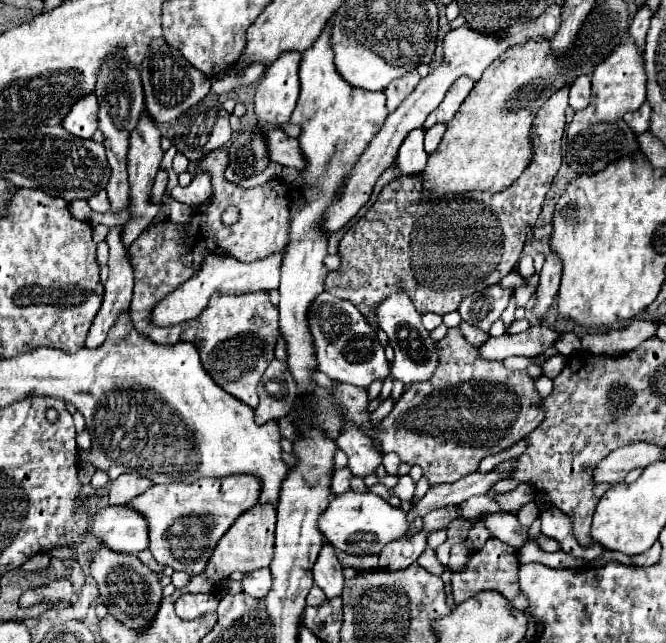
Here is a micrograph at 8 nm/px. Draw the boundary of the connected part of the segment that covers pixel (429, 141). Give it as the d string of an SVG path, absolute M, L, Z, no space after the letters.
M434 125L426 131L426 139L424 139L424 145L426 145L426 153L432 153L436 151L436 147L440 145L442 141L442 135L444 135L444 125Z

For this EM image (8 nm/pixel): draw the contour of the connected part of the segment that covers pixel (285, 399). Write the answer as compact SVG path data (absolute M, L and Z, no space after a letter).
M274 359L260 385L258 385L260 405L256 407L256 423L266 423L270 419L278 421L280 417L286 417L296 403L298 397L298 385L288 371L288 365L284 361Z

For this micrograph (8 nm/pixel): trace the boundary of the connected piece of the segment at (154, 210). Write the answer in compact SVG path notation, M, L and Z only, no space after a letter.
M146 109L140 113L138 125L136 125L136 129L130 133L128 143L130 143L130 145L128 145L126 161L128 161L128 182L130 185L130 197L132 197L132 203L130 203L132 221L126 223L124 229L122 229L122 241L124 241L126 247L150 225L160 210L160 207L154 207L150 202L150 195L156 171L158 171L158 167L160 167L160 163L162 163L162 157L164 157L164 151L162 151L162 147L160 147L160 129L158 129L156 121L152 121L152 117L148 115Z

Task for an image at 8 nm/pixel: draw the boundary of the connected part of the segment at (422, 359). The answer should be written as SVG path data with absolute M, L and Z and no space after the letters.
M396 291L392 293L388 299L380 301L376 305L376 321L380 325L380 329L384 329L384 333L390 339L390 345L394 349L394 363L392 363L392 377L404 381L406 385L412 381L426 381L434 367L436 367L436 343L430 339L430 333L424 329L422 321L420 321L420 313L416 311L412 299L408 297L406 291Z

